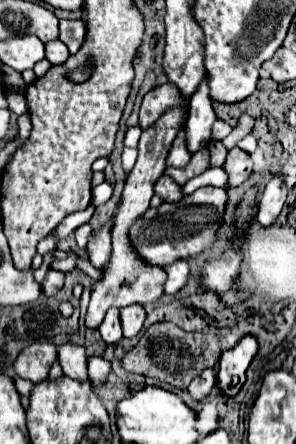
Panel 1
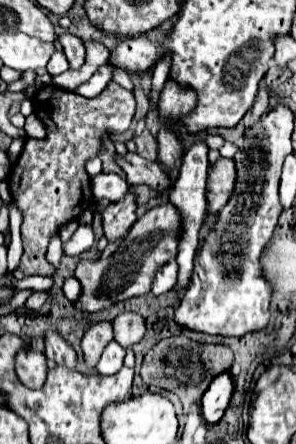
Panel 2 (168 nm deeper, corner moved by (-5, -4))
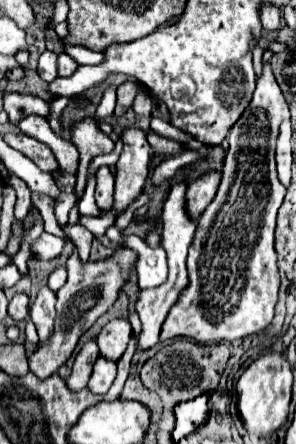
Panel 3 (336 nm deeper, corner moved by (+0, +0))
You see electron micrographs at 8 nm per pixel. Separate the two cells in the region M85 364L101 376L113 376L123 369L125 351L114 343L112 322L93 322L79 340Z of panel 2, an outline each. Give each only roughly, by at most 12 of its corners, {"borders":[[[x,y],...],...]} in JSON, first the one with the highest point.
{"borders":[[[93,322],[79,340],[85,364],[96,369],[114,341],[112,322]],[[111,341],[95,372],[113,376],[123,369],[126,349]]]}

